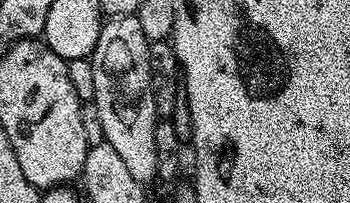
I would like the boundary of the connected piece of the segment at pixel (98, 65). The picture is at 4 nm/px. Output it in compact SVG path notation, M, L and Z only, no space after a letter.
M139 16L110 17L101 24L98 43L92 46L91 63L94 71L92 101L98 107L104 140L118 151L118 155L141 183L157 180L156 125L158 114L152 94L150 51L146 35L142 35Z

